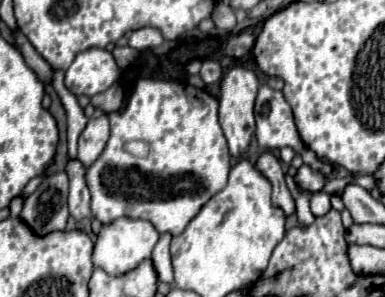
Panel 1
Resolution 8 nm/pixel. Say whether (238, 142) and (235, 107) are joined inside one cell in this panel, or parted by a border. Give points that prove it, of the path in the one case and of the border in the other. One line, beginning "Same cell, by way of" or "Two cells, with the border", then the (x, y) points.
Same cell, by way of (237, 125)

